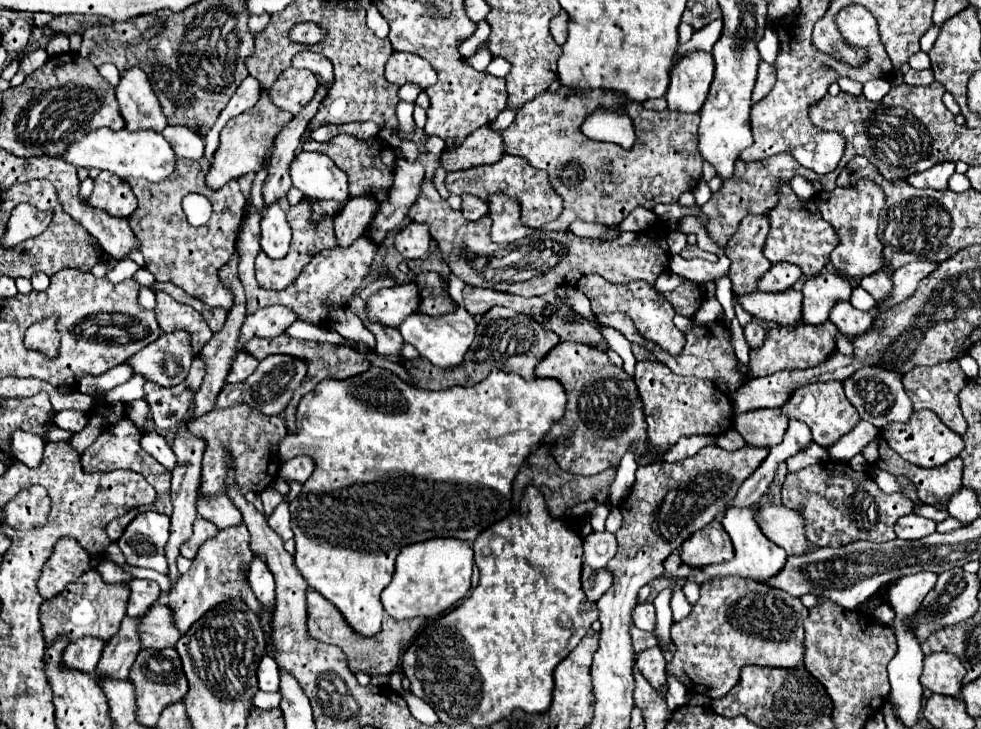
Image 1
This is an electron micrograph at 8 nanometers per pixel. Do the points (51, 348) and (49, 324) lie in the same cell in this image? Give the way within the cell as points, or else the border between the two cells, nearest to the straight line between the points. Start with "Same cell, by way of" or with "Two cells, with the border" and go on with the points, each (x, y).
Same cell, by way of (48, 336)

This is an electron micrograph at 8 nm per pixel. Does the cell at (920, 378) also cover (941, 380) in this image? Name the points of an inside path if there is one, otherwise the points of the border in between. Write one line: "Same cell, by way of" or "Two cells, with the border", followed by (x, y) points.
Same cell, by way of (930, 384)

